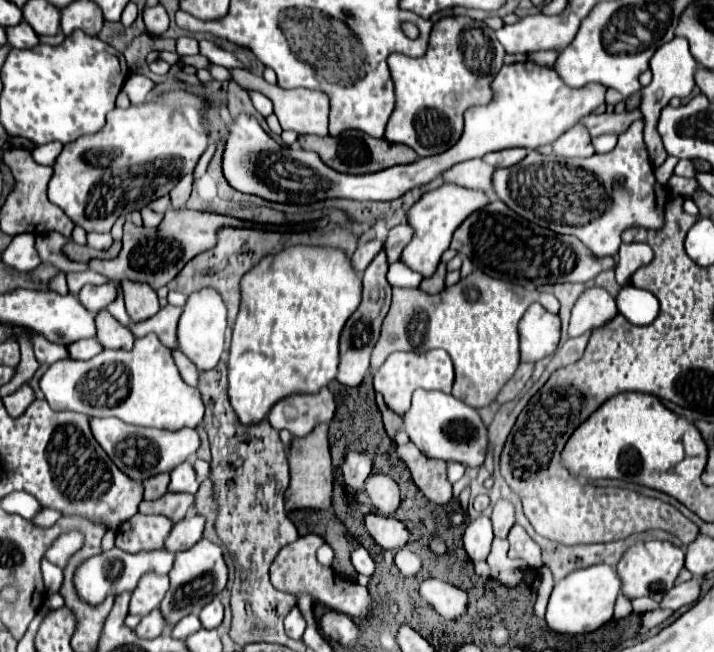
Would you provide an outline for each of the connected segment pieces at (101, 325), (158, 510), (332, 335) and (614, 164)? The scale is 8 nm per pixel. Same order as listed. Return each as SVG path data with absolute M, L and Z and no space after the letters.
M101 309L95 317L97 341L107 349L133 349L133 333L123 327L107 309Z
M165 493L161 499L141 501L139 513L145 513L145 515L163 515L163 517L171 519L173 523L177 523L193 507L193 499L195 499L193 495L185 495L185 493Z
M291 245L291 247L285 247L281 253L265 255L255 267L251 267L241 277L239 289L241 289L241 305L239 305L239 313L237 313L237 319L235 319L231 353L229 353L229 399L231 399L231 405L237 411L237 417L241 419L241 423L251 425L251 423L267 417L269 407L273 407L273 403L277 403L277 399L283 399L285 395L291 395L293 391L319 391L321 387L327 387L335 379L337 359L339 359L339 351L337 351L339 335L341 335L345 321L357 311L357 307L361 303L361 277L353 269L351 259L347 257L347 253L343 249L315 247L315 245Z
M643 121L633 123L625 133L619 135L617 145L609 153L595 153L587 159L567 159L559 155L541 155L539 151L529 151L521 163L513 167L503 167L493 171L493 193L509 205L517 215L557 231L561 235L575 235L581 239L597 257L617 255L621 245L621 233L629 227L643 229L663 229L665 225L665 205L667 205L667 189L663 189L655 181L654 167L649 161L645 143L643 143Z

